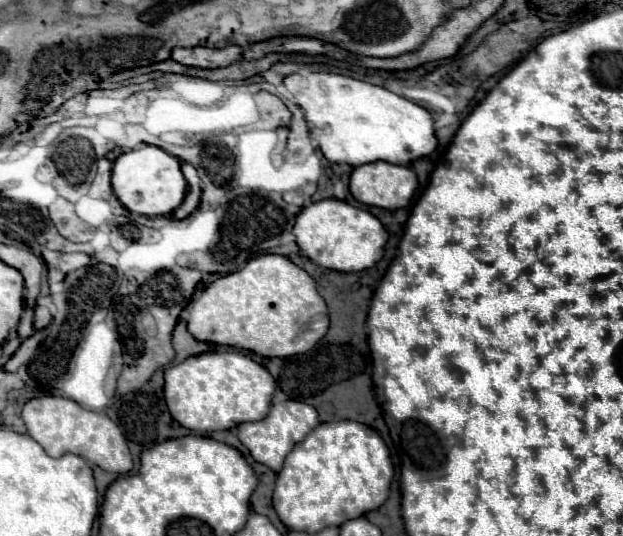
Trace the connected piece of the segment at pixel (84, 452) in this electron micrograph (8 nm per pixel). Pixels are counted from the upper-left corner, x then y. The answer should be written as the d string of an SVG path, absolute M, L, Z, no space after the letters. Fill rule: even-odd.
M40 396L24 404L22 420L28 428L28 434L52 458L60 458L64 454L78 454L86 462L116 474L128 474L134 466L120 428L104 412L84 410L74 400L68 400L62 396Z

